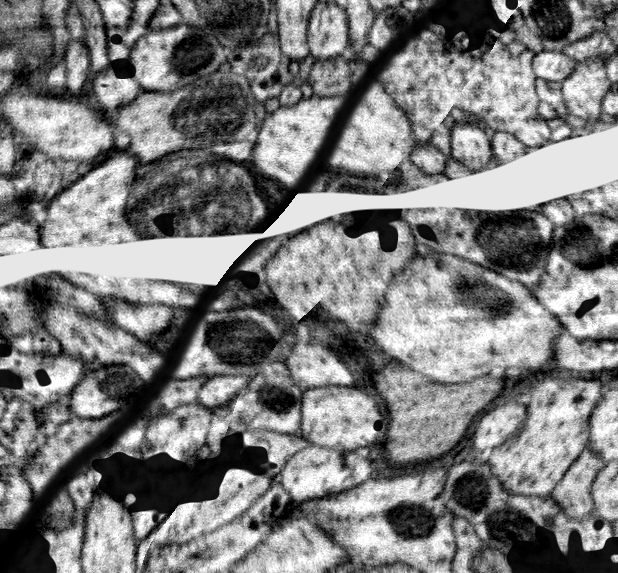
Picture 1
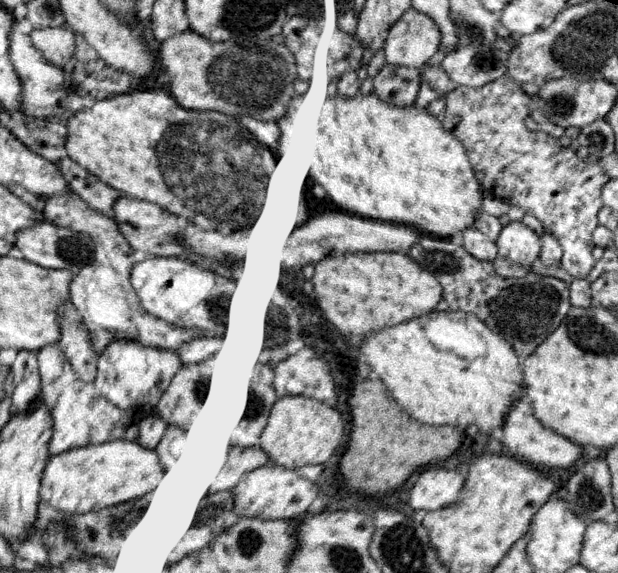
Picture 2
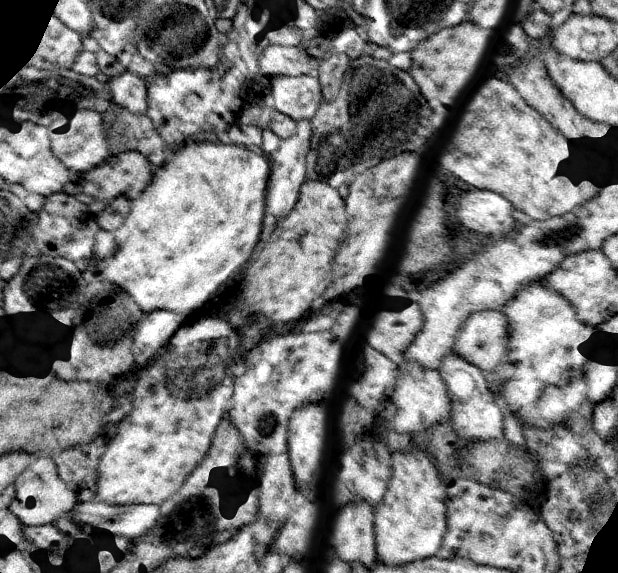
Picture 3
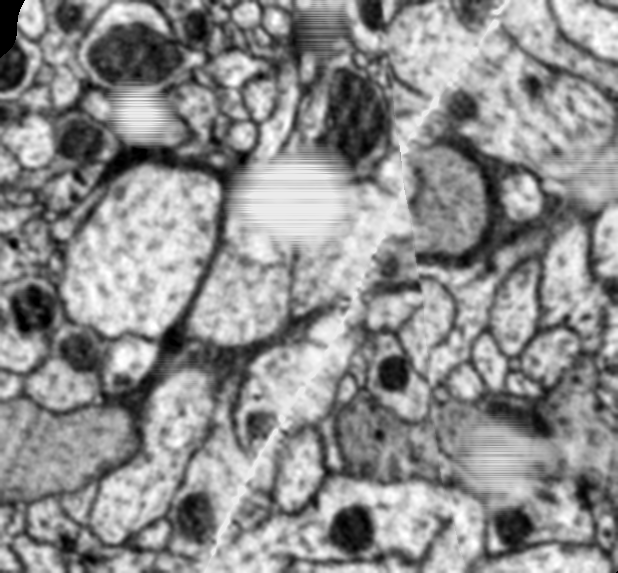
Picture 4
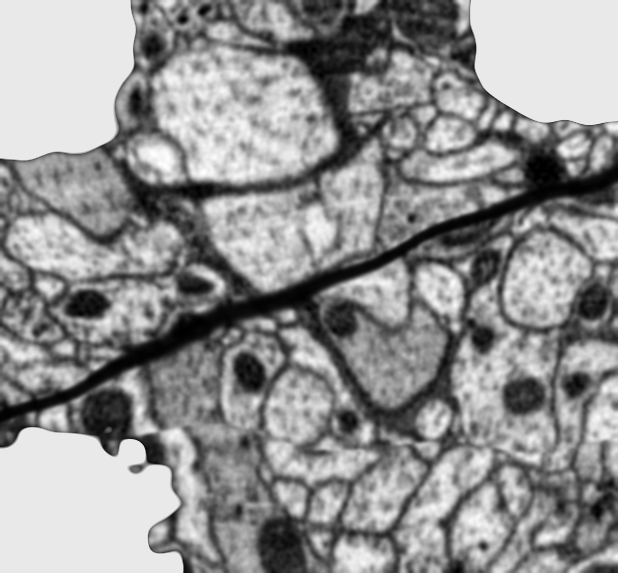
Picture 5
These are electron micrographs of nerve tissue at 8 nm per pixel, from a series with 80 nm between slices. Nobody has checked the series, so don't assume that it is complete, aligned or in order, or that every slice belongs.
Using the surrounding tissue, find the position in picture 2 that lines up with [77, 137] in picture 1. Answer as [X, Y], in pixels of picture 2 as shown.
[132, 55]

